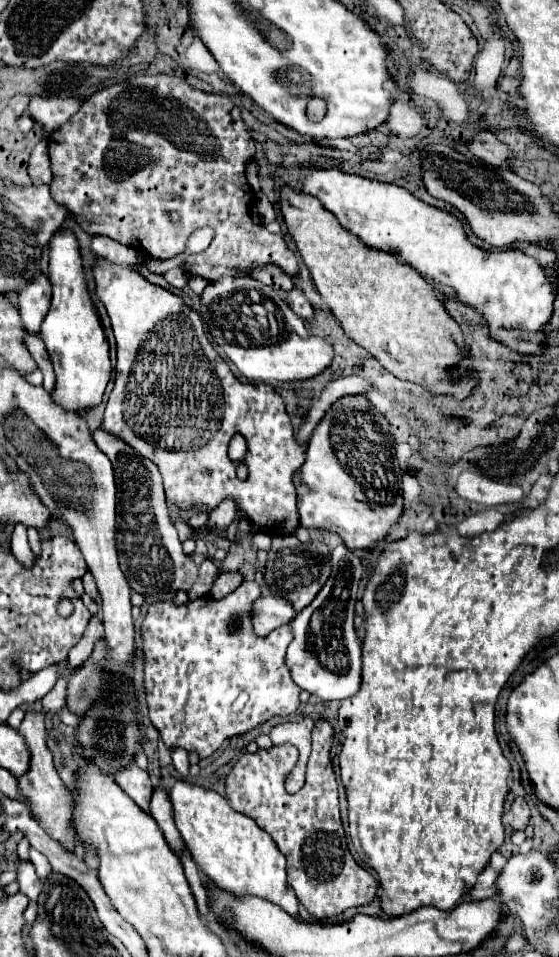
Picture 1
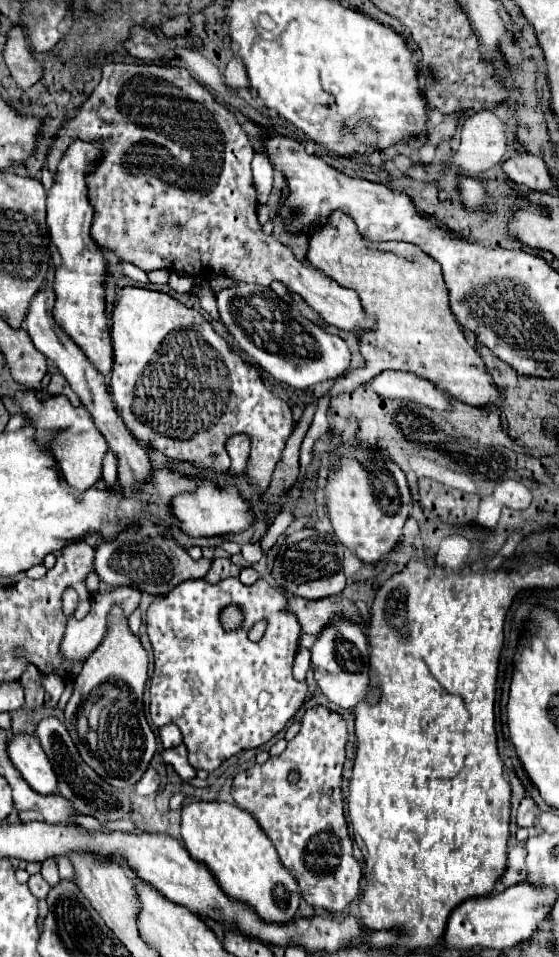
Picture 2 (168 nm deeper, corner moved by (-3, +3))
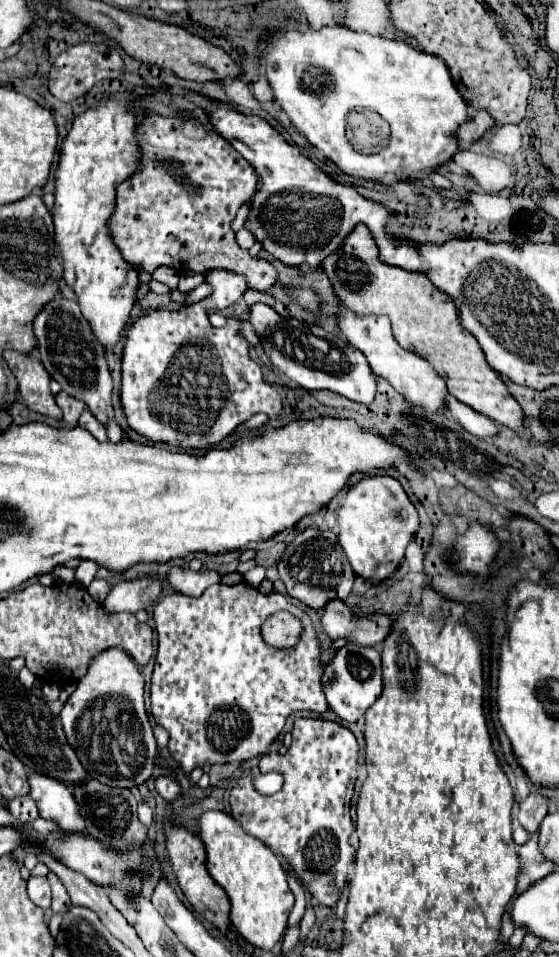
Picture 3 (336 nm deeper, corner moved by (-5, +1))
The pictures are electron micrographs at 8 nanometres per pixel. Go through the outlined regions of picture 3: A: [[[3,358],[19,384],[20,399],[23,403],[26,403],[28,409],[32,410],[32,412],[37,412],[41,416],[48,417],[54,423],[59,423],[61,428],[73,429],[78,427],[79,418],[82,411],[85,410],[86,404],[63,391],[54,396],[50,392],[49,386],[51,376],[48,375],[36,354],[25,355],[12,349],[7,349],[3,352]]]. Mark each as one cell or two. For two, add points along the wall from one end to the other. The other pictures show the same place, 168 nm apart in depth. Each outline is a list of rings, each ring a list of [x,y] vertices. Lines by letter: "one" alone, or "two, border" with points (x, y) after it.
A: two, border (55, 396), (55, 404), (59, 408), (61, 415), (59, 422)

